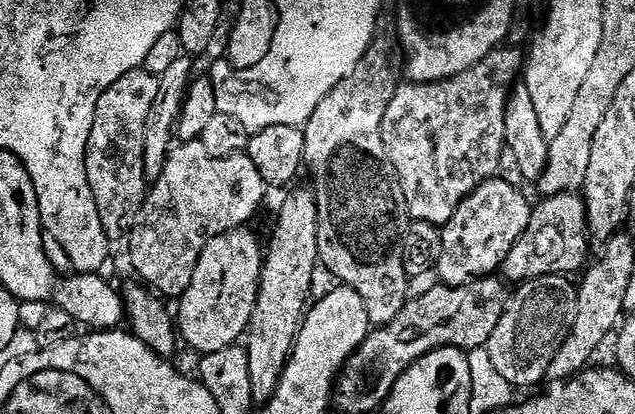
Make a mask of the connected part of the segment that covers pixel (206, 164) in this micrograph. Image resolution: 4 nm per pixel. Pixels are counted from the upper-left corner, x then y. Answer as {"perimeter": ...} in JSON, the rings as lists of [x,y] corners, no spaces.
{"perimeter":[[[187,140],[171,147],[170,156],[164,162],[164,174],[160,174],[160,178],[149,185],[138,223],[128,237],[130,264],[139,276],[135,277],[145,287],[163,297],[181,298],[192,282],[192,274],[196,274],[196,262],[200,262],[204,246],[228,230],[249,225],[249,220],[257,214],[266,192],[268,186],[260,178],[260,170],[256,170],[248,154],[212,158],[212,154],[204,150],[201,140]]]}

